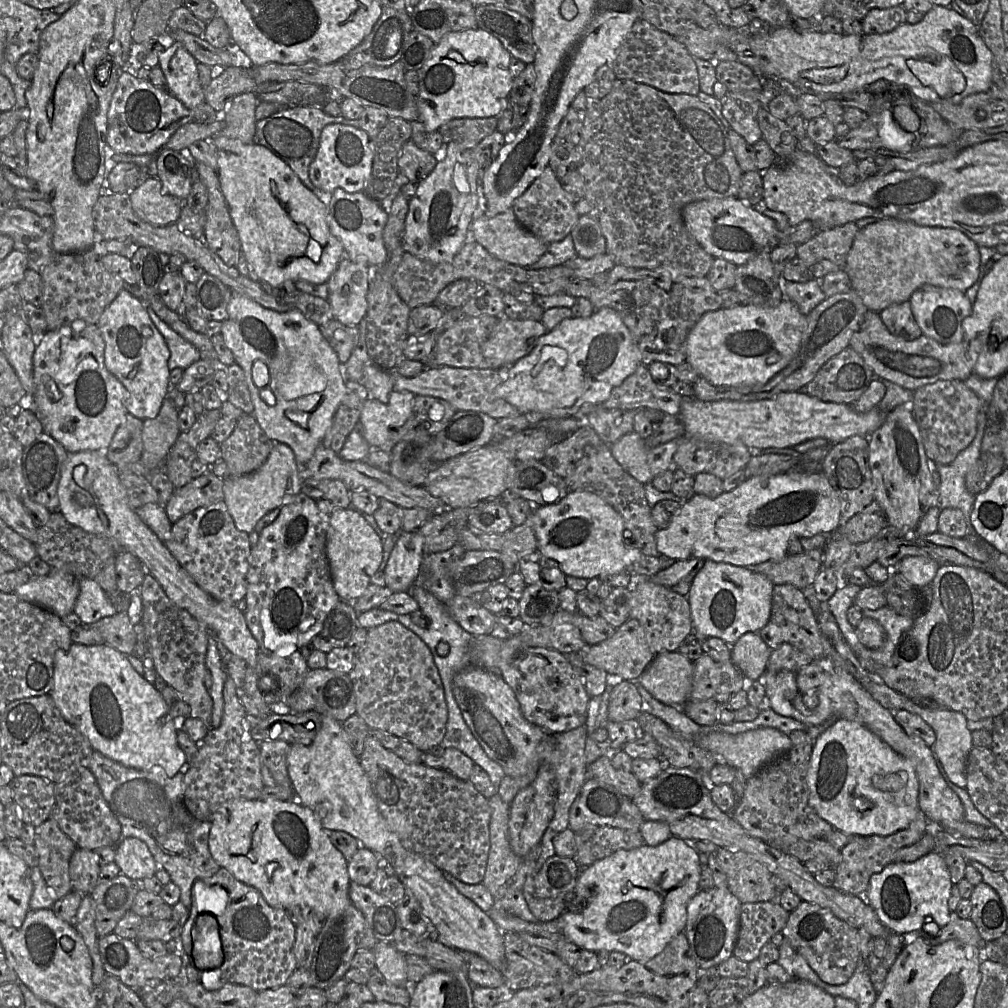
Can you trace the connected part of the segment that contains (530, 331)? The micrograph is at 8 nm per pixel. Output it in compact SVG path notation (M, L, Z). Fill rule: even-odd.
M502 316L482 344L481 351L491 369L505 371L513 363L527 355L533 349L537 340L546 333L547 329L541 321L512 320Z

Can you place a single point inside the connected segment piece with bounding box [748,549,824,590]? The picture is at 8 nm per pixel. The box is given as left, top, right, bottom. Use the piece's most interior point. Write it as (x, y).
(800, 570)

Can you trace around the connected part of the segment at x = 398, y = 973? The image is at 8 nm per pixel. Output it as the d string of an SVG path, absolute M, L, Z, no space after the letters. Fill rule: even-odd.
M377 941L373 948L376 971L395 986L407 985L405 954L397 951L391 943Z

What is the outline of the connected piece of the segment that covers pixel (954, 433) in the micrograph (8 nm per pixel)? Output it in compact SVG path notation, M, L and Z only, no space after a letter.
M945 380L916 390L911 410L927 458L936 465L947 465L973 441L977 430L976 417L979 412L986 414L986 405L963 381Z

